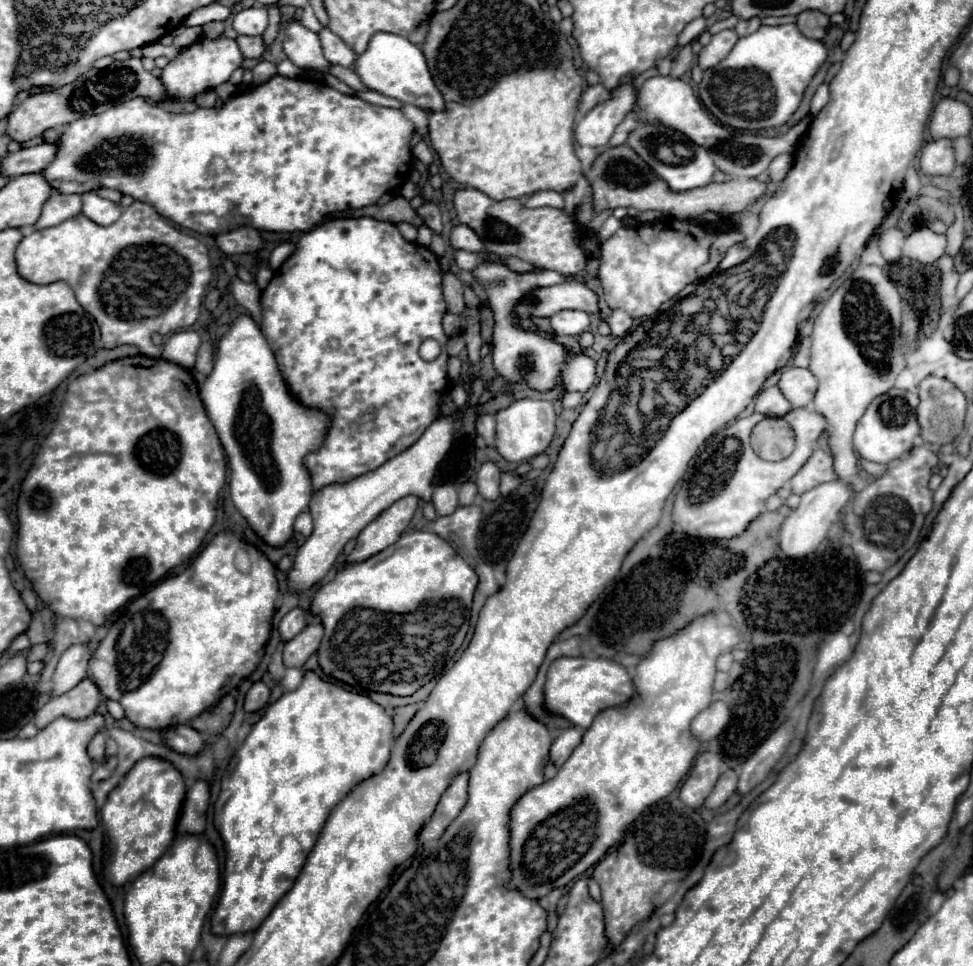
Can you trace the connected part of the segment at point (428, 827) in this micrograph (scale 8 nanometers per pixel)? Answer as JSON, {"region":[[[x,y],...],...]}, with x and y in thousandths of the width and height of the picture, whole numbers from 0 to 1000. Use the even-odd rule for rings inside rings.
{"region":[[[475,799],[458,816],[456,824],[452,826],[444,843],[444,849],[440,849],[440,853],[436,853],[436,857],[432,859],[430,870],[434,872],[450,870],[456,863],[456,859],[460,857],[460,853],[473,843],[479,828],[481,828],[481,799]]]}

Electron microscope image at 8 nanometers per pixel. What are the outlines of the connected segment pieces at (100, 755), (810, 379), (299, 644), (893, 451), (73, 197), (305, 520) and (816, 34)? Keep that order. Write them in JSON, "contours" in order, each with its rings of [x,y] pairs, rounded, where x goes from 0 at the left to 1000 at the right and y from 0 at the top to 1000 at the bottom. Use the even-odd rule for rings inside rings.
{"contours":[[[[99,758],[90,770],[90,781],[97,789],[107,789],[107,760]]],[[[808,381],[800,393],[800,402],[816,422],[830,420],[839,406],[839,389],[830,381]]],[[[321,644],[314,648],[304,660],[292,667],[292,689],[294,692],[310,692],[312,685],[327,673],[333,658],[333,650],[329,644]]],[[[913,404],[911,408],[896,414],[896,418],[890,422],[888,431],[882,435],[878,445],[880,468],[894,478],[913,480],[931,470],[933,466],[937,466],[939,453],[946,449],[941,422],[943,422],[943,410],[933,404]]],[[[53,199],[53,203],[45,209],[41,228],[35,232],[35,238],[58,234],[84,217],[84,203],[80,201],[62,201]]],[[[310,530],[302,540],[302,549],[312,553],[312,555],[319,555],[319,551],[321,551],[321,534],[317,530]]],[[[826,10],[820,14],[820,31],[830,37],[830,39],[837,39],[837,41],[845,41],[851,27],[853,27],[853,19],[845,12],[839,12],[839,10]]]]}

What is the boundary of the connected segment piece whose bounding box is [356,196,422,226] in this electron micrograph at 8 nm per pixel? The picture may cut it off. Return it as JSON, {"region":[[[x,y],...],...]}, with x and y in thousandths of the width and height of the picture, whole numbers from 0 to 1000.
{"region":[[[407,203],[393,213],[382,211],[378,215],[366,217],[366,224],[382,224],[386,228],[397,228],[397,230],[403,230],[403,232],[409,232],[409,230],[419,230],[419,232],[425,232],[425,234],[434,232],[434,226],[425,219],[421,209],[413,203]]]}

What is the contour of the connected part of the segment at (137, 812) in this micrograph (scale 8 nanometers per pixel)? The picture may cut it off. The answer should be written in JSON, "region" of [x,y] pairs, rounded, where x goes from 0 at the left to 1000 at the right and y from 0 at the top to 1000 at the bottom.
{"region":[[[148,785],[140,791],[125,812],[119,814],[103,845],[113,878],[111,892],[111,913],[117,917],[127,917],[136,913],[148,899],[154,899],[173,878],[179,867],[181,849],[185,845],[189,828],[189,805],[187,801],[166,785]]]}

